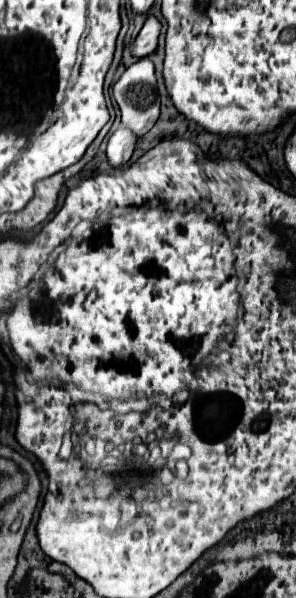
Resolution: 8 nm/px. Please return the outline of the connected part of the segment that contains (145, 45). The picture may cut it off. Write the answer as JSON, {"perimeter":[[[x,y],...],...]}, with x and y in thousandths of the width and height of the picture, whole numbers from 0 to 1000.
{"perimeter":[[[503,27],[456,67],[456,80],[449,80],[449,94],[463,97],[490,97],[503,94],[524,80],[530,80],[530,64],[544,54],[544,37],[524,27]]]}

